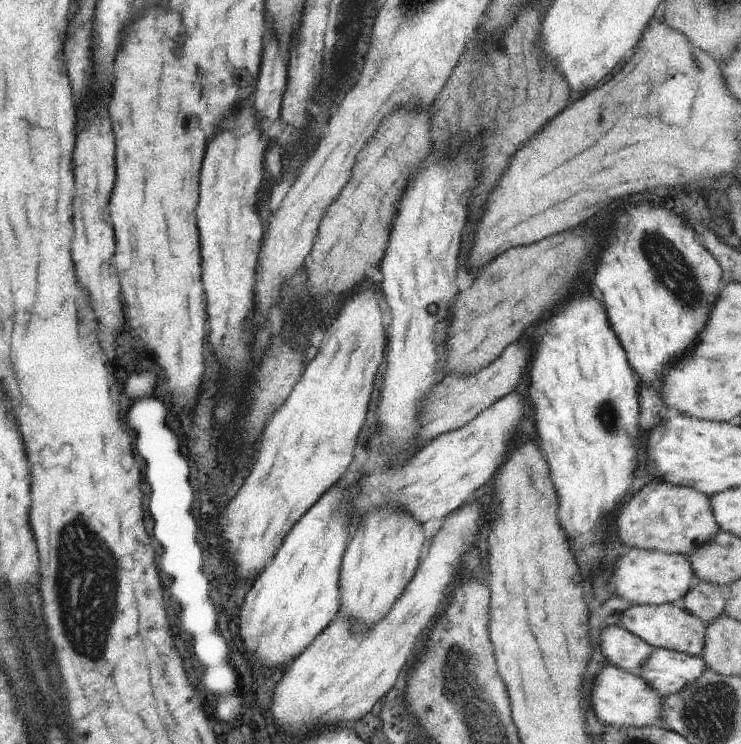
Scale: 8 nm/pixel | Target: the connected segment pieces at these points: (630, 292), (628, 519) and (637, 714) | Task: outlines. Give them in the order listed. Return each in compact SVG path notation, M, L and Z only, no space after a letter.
M640 204L628 206L626 214L620 216L614 236L600 256L600 264L594 274L594 282L604 296L610 328L626 351L628 364L636 380L650 386L660 386L660 380L668 366L673 366L682 356L696 346L700 332L712 312L712 306L722 289L722 268L714 256L696 242L692 230L686 230L678 216L660 206Z
M653 480L624 504L616 513L618 536L630 548L690 556L720 531L710 508L710 497L694 488Z
M610 663L606 664L596 676L592 704L596 718L610 726L644 728L644 726L659 724L662 718L662 697L648 686L648 682L644 682L640 675L634 676L631 672Z

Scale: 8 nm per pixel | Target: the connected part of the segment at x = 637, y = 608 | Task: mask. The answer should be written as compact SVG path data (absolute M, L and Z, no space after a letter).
M681 600L658 606L632 605L624 610L624 624L620 618L619 625L654 648L670 649L686 656L702 656L707 624L684 610Z

